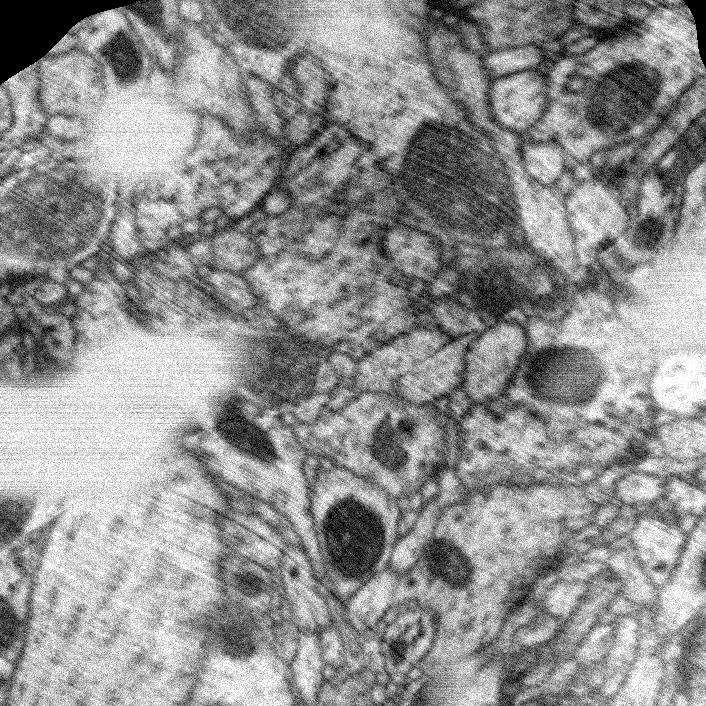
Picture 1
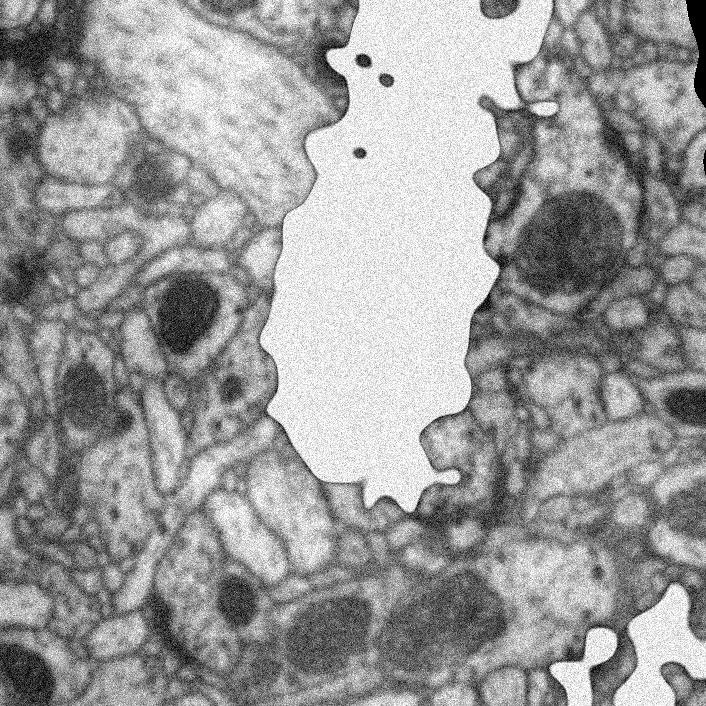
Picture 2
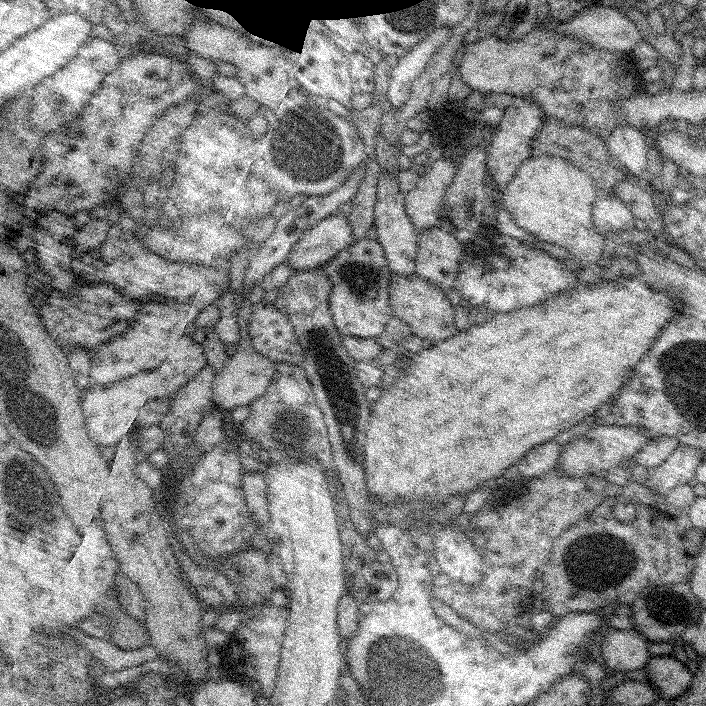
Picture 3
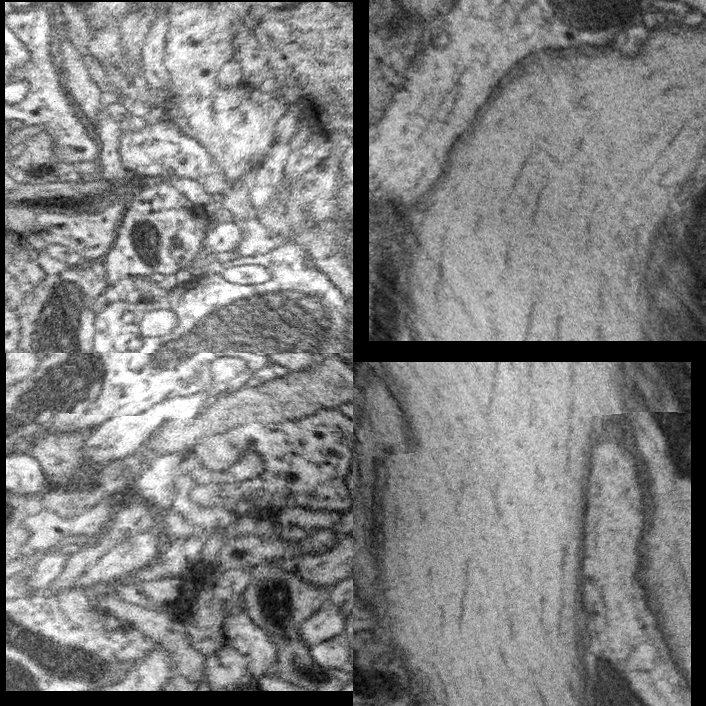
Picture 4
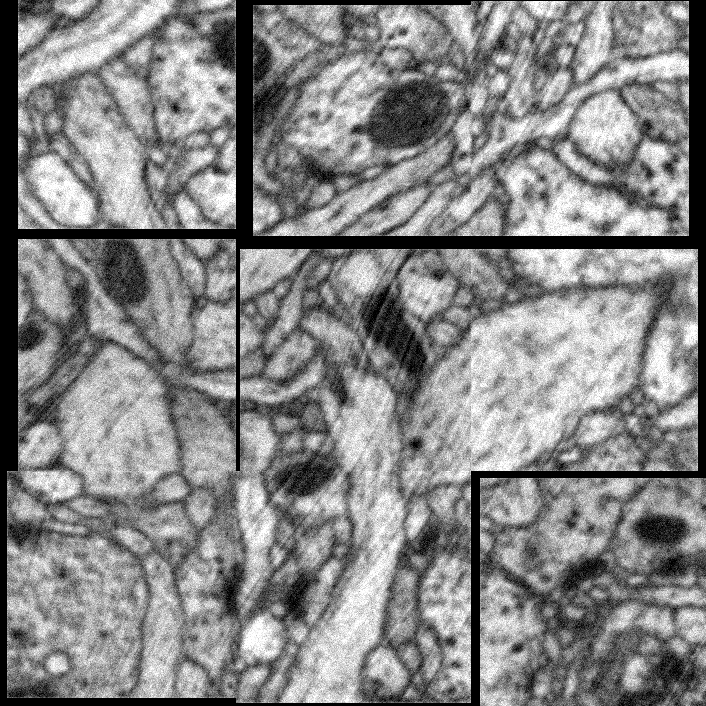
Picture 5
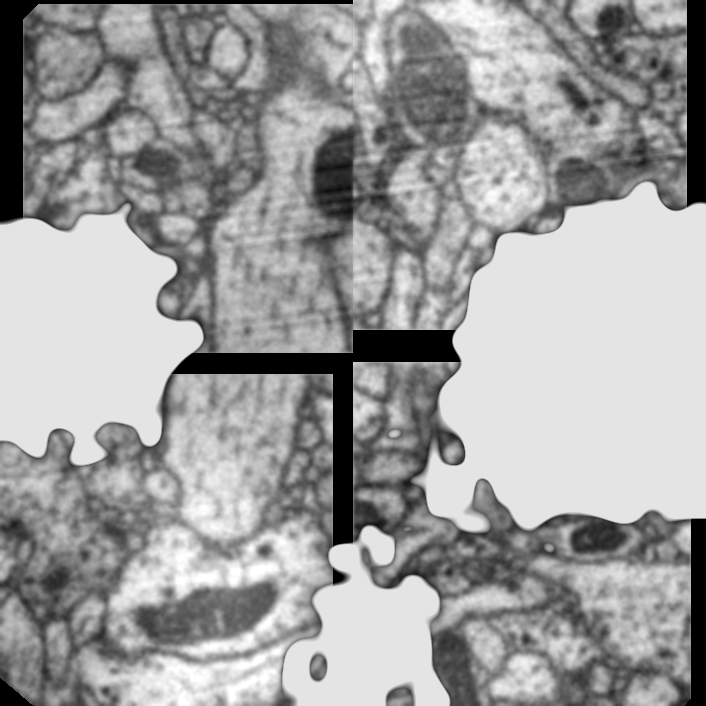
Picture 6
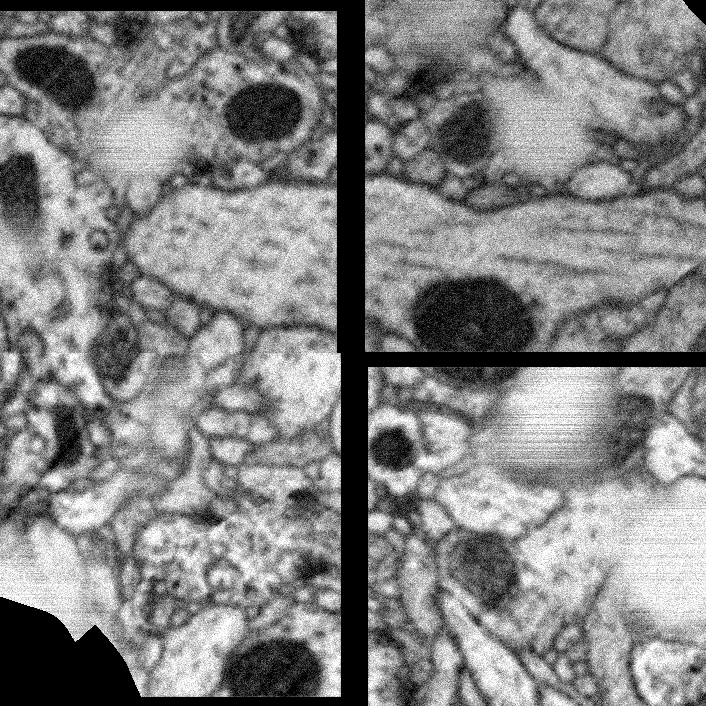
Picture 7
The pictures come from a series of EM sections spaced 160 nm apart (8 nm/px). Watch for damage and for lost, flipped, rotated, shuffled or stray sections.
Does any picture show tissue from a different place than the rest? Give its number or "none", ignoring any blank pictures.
4

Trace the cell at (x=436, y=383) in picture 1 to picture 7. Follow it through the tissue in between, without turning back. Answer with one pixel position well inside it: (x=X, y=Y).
(x=488, y=502)

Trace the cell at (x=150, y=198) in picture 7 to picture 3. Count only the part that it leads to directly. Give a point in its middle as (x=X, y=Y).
(x=541, y=460)

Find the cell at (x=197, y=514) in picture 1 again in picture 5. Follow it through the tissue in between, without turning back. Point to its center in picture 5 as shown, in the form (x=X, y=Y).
(x=509, y=387)

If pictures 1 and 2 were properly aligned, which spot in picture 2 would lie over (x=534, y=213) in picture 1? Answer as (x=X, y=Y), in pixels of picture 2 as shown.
(x=411, y=691)

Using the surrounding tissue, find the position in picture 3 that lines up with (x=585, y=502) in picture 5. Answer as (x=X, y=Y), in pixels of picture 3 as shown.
(x=521, y=529)

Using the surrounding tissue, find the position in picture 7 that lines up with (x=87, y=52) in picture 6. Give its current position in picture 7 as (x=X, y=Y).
(x=596, y=38)

